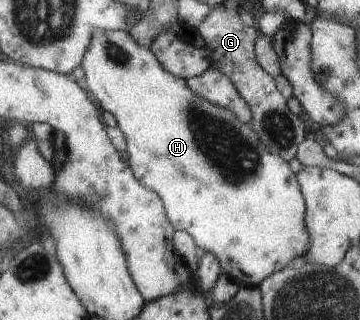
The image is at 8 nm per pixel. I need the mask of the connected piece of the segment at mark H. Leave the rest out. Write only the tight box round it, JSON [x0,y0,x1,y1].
[82,29,310,287]

